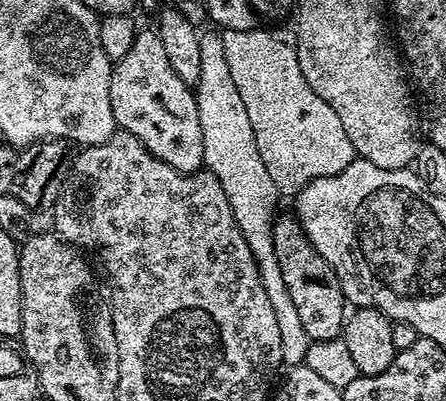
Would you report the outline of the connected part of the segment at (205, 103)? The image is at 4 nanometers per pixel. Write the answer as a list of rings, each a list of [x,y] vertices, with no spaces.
[[[203,34],[200,43],[202,67],[194,92],[198,123],[202,123],[204,165],[207,172],[222,183],[226,199],[230,199],[230,211],[234,211],[238,229],[242,231],[242,237],[246,239],[254,255],[262,285],[266,287],[266,295],[270,298],[270,307],[274,307],[274,316],[278,319],[284,365],[302,365],[310,342],[302,328],[298,310],[290,300],[290,291],[286,291],[286,279],[282,279],[282,263],[278,255],[274,255],[272,223],[278,216],[276,204],[282,200],[282,194],[278,187],[274,187],[274,179],[270,179],[270,171],[266,171],[262,155],[258,155],[258,143],[254,143],[254,127],[250,127],[250,115],[246,115],[246,107],[242,104],[242,95],[238,95],[238,87],[234,87],[220,34]]]

